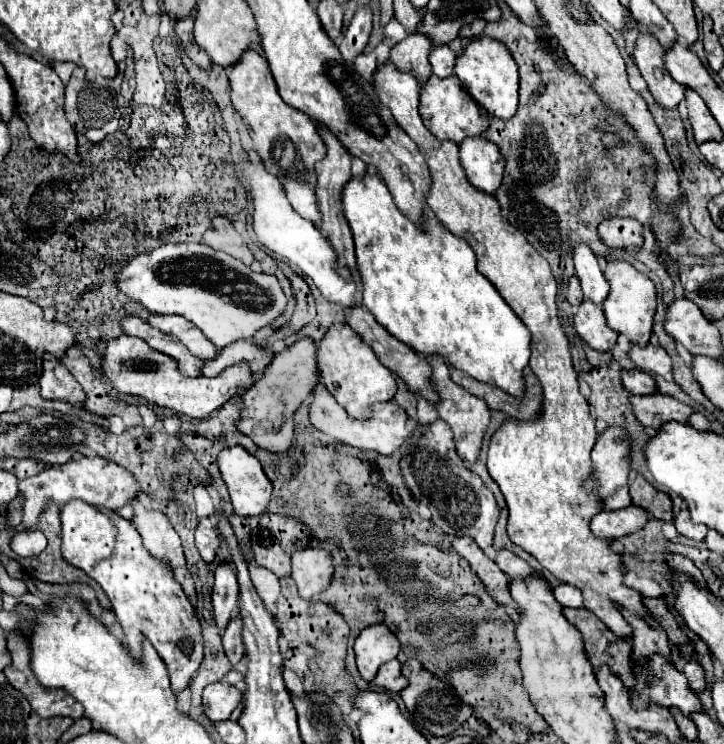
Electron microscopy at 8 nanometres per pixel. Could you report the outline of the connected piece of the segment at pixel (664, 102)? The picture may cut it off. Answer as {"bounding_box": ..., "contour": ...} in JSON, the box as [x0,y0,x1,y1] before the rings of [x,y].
{"bounding_box":[634,35,686,109],"contour":[[[640,35],[634,47],[634,63],[638,65],[644,81],[648,83],[652,97],[662,107],[678,109],[680,101],[686,97],[686,87],[682,87],[668,75],[662,63],[664,49],[656,41],[658,39],[652,35]]]}

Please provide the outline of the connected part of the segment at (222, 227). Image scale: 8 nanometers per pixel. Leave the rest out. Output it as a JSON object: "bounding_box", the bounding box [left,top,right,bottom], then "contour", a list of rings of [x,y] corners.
{"bounding_box":[202,217,254,265],"contour":[[[224,217],[212,219],[208,231],[202,235],[202,243],[216,249],[216,251],[224,251],[224,253],[240,259],[244,265],[250,265],[254,261],[244,239],[234,231],[232,223]]]}

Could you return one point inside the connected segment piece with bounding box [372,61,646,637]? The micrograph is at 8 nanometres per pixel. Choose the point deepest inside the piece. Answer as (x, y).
(539, 465)

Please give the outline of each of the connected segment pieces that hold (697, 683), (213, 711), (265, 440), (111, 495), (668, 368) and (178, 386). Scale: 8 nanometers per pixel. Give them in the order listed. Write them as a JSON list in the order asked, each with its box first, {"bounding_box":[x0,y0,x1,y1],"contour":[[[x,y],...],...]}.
[{"bounding_box":[672,653,706,691],"contour":[[[678,653],[674,655],[674,659],[672,659],[672,663],[688,677],[688,683],[690,683],[690,687],[692,687],[692,691],[700,691],[700,689],[704,689],[706,687],[706,681],[704,681],[704,669],[696,663],[696,661],[684,661]]]},{"bounding_box":[202,683,242,721],"contour":[[[212,683],[204,689],[202,693],[202,703],[204,703],[204,711],[206,717],[210,721],[226,721],[230,717],[230,713],[240,705],[242,693],[228,683]]]},{"bounding_box":[238,337,320,453],"contour":[[[304,337],[284,349],[282,353],[274,355],[272,363],[264,371],[264,379],[256,381],[244,395],[244,411],[242,419],[238,421],[238,429],[248,435],[258,447],[278,453],[286,451],[292,443],[292,415],[294,411],[312,395],[312,387],[316,387],[320,369],[316,365],[318,349],[310,337]]]},{"bounding_box":[18,457,142,529],"contour":[[[80,457],[80,459],[70,459],[68,463],[62,463],[62,465],[46,465],[38,475],[22,479],[18,483],[18,493],[24,499],[22,525],[26,529],[32,529],[50,501],[56,503],[58,509],[62,509],[72,499],[80,499],[90,505],[100,505],[106,509],[120,509],[130,499],[134,499],[140,491],[142,489],[132,477],[132,473],[128,473],[124,467],[112,461],[106,461],[102,457]]]},{"bounding_box":[628,345,672,377],"contour":[[[632,345],[628,355],[636,363],[636,367],[646,373],[654,373],[654,375],[662,375],[662,377],[668,377],[672,373],[672,359],[660,345],[658,347]]]},{"bounding_box":[102,335,252,419],"contour":[[[120,335],[106,343],[106,349],[102,353],[102,375],[120,395],[132,395],[156,407],[164,407],[192,419],[206,419],[212,411],[220,409],[232,395],[242,393],[252,385],[252,373],[246,363],[232,365],[224,373],[212,379],[184,377],[178,373],[178,365],[172,357],[154,351],[142,339],[128,335]]]}]

